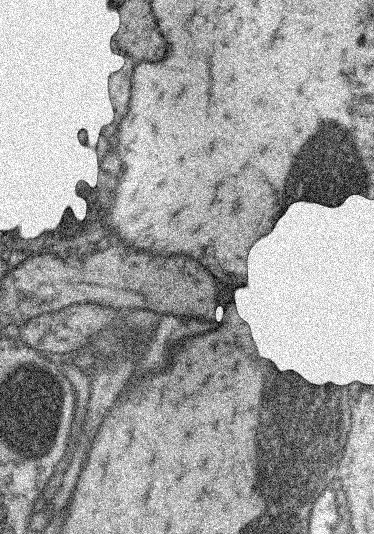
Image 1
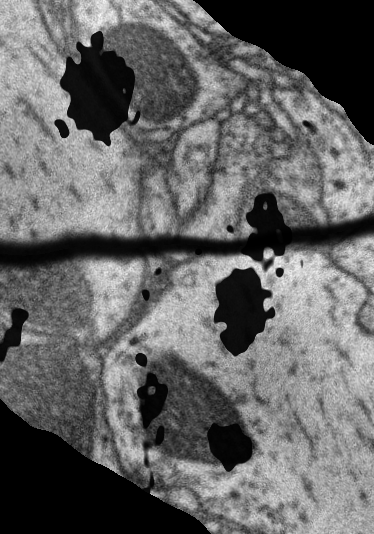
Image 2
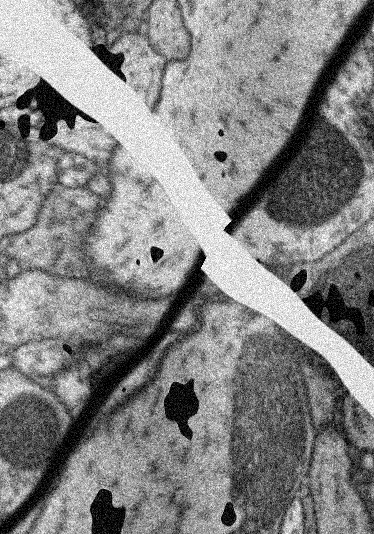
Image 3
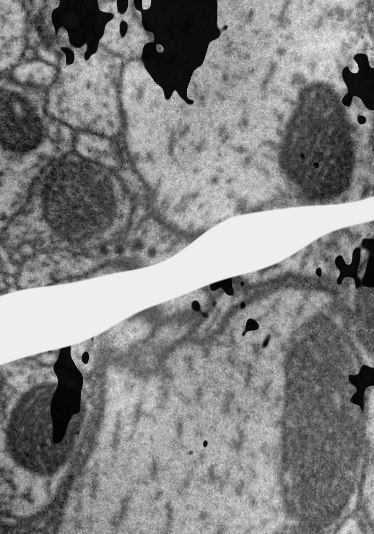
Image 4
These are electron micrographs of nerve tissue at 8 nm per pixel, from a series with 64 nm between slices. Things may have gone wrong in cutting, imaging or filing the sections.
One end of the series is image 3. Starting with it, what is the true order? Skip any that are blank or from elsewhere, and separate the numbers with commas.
3, 1, 2, 4

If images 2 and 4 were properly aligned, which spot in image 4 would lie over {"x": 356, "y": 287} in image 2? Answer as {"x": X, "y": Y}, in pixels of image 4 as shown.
{"x": 124, "y": 77}

